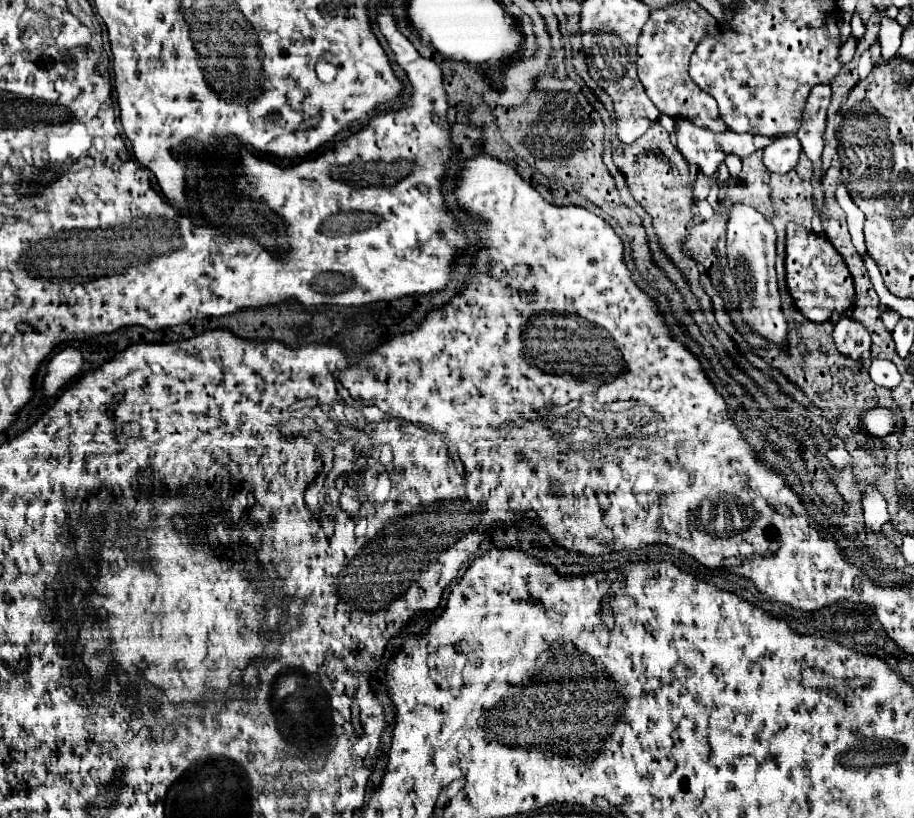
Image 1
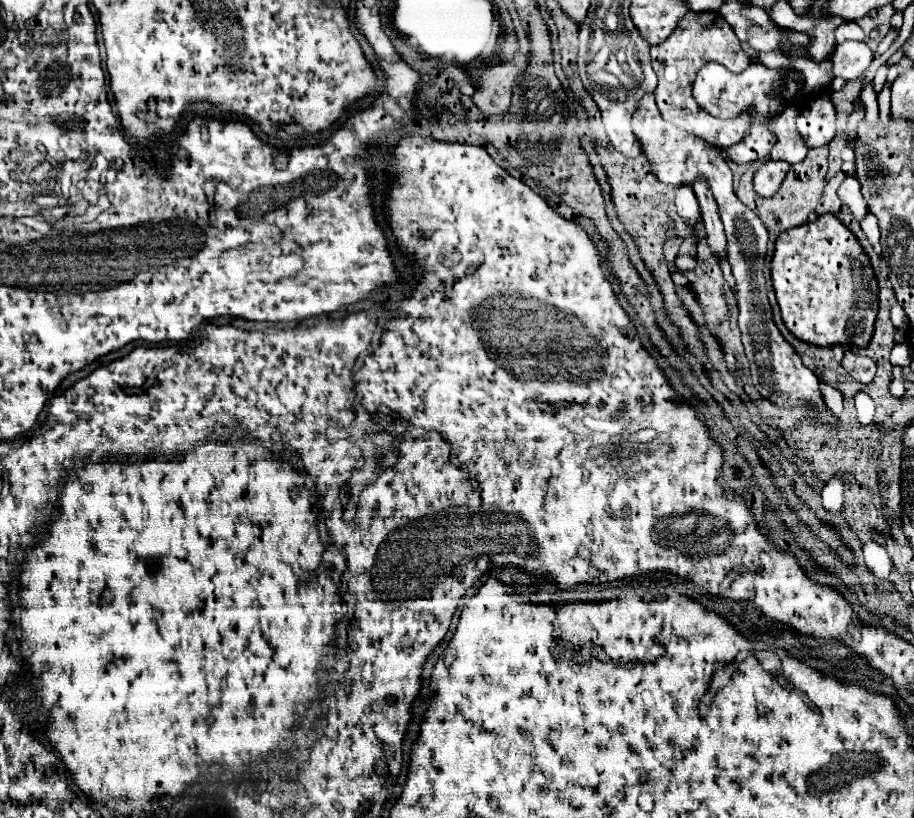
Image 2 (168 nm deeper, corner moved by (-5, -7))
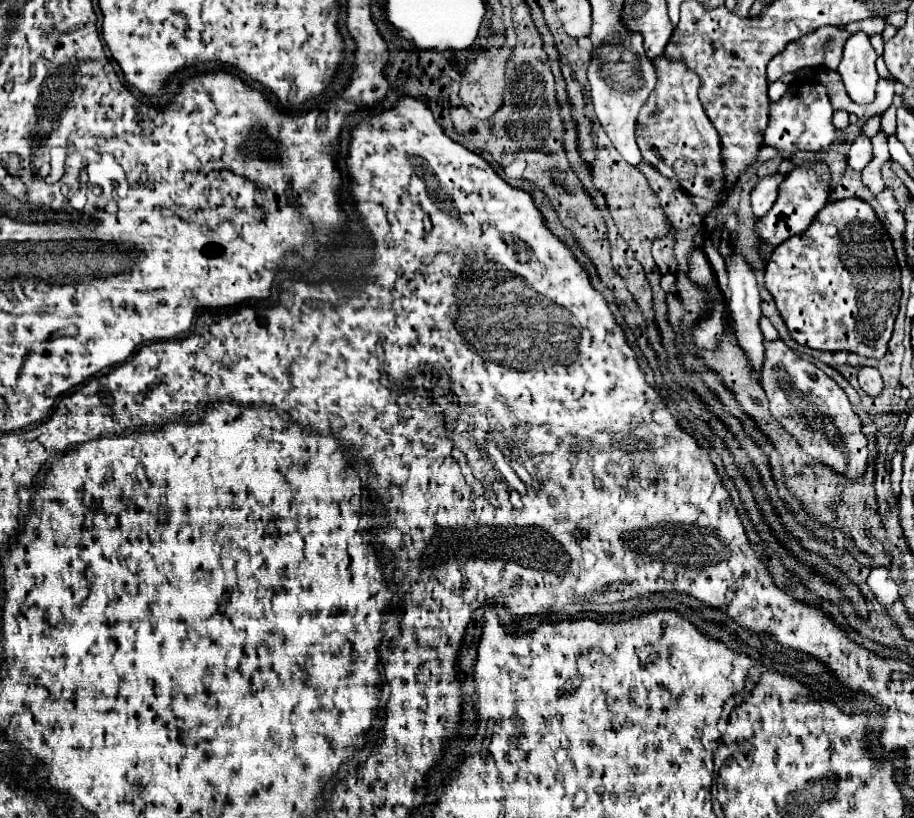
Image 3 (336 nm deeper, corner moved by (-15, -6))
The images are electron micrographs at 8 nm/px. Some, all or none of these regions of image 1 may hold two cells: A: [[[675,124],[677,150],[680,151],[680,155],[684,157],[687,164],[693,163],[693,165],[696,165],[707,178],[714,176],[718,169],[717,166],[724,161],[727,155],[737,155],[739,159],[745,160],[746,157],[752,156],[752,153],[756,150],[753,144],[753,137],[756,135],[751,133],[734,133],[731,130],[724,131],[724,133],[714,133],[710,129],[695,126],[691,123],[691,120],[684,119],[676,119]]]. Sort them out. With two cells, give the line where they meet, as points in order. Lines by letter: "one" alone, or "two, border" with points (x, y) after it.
A: one

